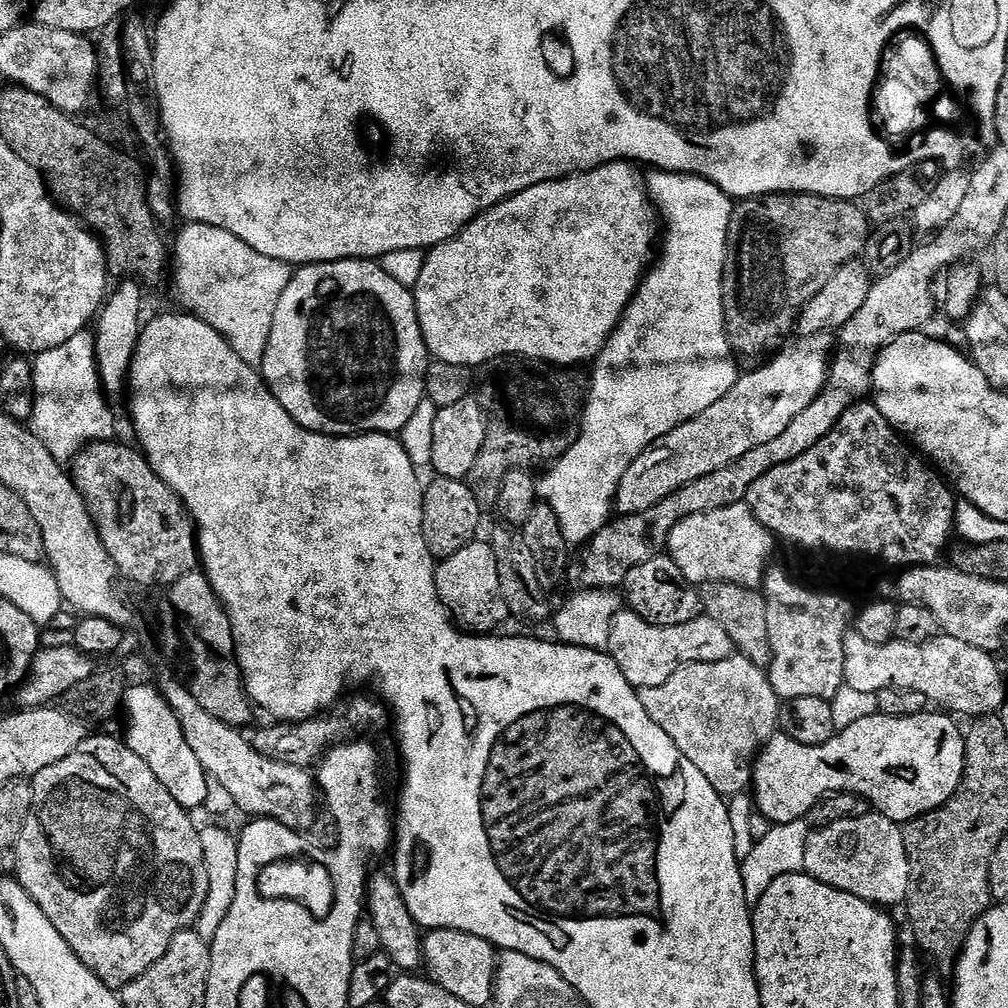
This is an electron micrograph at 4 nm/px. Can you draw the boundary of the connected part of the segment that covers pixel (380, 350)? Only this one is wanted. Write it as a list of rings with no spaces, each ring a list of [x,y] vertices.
[[[331,260],[325,264],[305,264],[297,267],[292,273],[286,290],[282,290],[282,298],[278,298],[278,306],[274,310],[274,322],[270,330],[270,342],[266,346],[262,375],[264,383],[278,398],[285,408],[303,428],[312,432],[320,432],[324,436],[358,436],[370,432],[398,434],[410,422],[410,414],[418,410],[418,406],[426,398],[425,384],[430,363],[428,347],[418,322],[418,310],[413,289],[402,286],[402,282],[394,282],[391,272],[387,272],[383,263],[376,260]]]

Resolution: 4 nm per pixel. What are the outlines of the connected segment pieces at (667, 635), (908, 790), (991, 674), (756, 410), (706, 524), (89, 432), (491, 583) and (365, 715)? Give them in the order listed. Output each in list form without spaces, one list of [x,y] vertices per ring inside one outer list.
[[[621,610],[616,615],[607,651],[622,670],[626,682],[639,690],[650,686],[662,686],[682,666],[698,662],[722,662],[722,658],[733,655],[730,634],[714,622],[714,618],[701,615],[694,622],[682,622],[682,626],[654,626],[638,613]]]
[[[940,710],[932,711],[936,712],[920,712],[917,716],[883,716],[883,714],[867,716],[866,718],[862,718],[862,722],[854,722],[854,726],[846,726],[845,728],[839,729],[836,736],[830,738],[830,742],[826,742],[822,746],[802,746],[802,742],[794,742],[794,738],[783,734],[770,737],[767,744],[760,749],[760,755],[756,757],[752,766],[750,795],[755,803],[755,811],[759,815],[765,816],[766,819],[772,821],[773,825],[803,820],[811,813],[812,808],[819,800],[833,796],[836,792],[849,792],[855,796],[861,796],[881,816],[890,818],[901,826],[907,824],[910,820],[916,820],[919,816],[925,816],[927,812],[933,812],[936,808],[941,808],[956,793],[958,786],[962,782],[962,774],[964,773],[965,733],[962,731],[962,728],[960,732],[959,726],[955,724],[957,721],[951,715],[945,714]]]
[[[852,630],[844,640],[844,649],[844,682],[854,690],[884,694],[887,688],[905,688],[933,700],[936,703],[933,705],[957,717],[967,718],[991,716],[999,713],[1006,704],[1004,676],[996,665],[997,657],[991,652],[983,652],[978,646],[970,646],[970,642],[958,642],[958,638],[953,636],[941,634],[925,644],[911,644],[898,639],[889,644],[875,644],[866,642],[862,634]]]
[[[829,333],[805,336],[797,341],[797,344],[789,343],[781,347],[769,359],[773,359],[769,364],[764,364],[761,368],[746,373],[745,376],[743,373],[737,379],[736,385],[725,396],[718,398],[714,406],[702,410],[702,414],[678,426],[670,434],[666,434],[651,445],[648,451],[642,453],[622,478],[616,491],[615,511],[620,516],[642,514],[658,506],[658,502],[670,498],[670,494],[682,490],[682,486],[706,474],[714,474],[714,470],[722,470],[722,466],[730,466],[730,462],[742,458],[742,454],[750,454],[750,450],[755,450],[757,446],[762,446],[773,438],[779,438],[786,431],[786,426],[790,426],[790,422],[794,422],[794,418],[798,418],[798,414],[802,414],[802,410],[806,410],[806,406],[810,406],[818,398],[824,385],[828,383],[828,369],[834,355],[834,340]]]
[[[742,503],[686,518],[674,526],[666,552],[691,584],[737,584],[743,588],[759,589],[764,583],[764,574],[770,567],[768,559],[776,544],[777,537],[758,522],[747,503]]]
[[[91,331],[74,334],[70,342],[39,353],[34,360],[35,402],[30,427],[61,462],[71,462],[87,444],[110,440],[117,434],[116,416],[101,385],[96,364],[96,338]]]
[[[473,542],[462,546],[458,554],[439,561],[436,566],[438,594],[457,625],[476,634],[492,634],[510,620],[507,599],[503,597],[499,566],[491,543]]]
[[[360,700],[349,708],[341,707],[339,709],[341,712],[337,716],[309,718],[299,722],[279,722],[280,724],[272,724],[269,728],[260,728],[256,733],[251,733],[250,739],[252,745],[267,756],[272,756],[275,760],[281,760],[287,764],[308,768],[316,759],[317,763],[329,750],[355,741],[357,738],[364,738],[356,736],[364,736],[371,728],[378,727],[384,720],[385,709],[379,703],[377,704],[372,700]]]

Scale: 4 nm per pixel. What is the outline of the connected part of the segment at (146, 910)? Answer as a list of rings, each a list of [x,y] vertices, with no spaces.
[[[85,735],[84,741],[62,762],[54,762],[54,766],[46,766],[36,776],[31,777],[32,789],[34,790],[34,802],[30,810],[30,818],[26,818],[26,826],[22,826],[22,838],[18,838],[14,849],[16,855],[15,879],[19,880],[20,885],[26,892],[38,902],[42,914],[54,922],[54,928],[78,954],[78,958],[84,963],[94,975],[103,982],[108,988],[119,990],[134,982],[174,942],[174,934],[189,931],[195,925],[198,914],[202,914],[202,906],[206,906],[206,894],[210,890],[210,878],[206,874],[206,858],[202,858],[202,842],[200,841],[200,828],[191,820],[190,812],[178,804],[171,796],[169,790],[162,786],[162,782],[150,766],[146,764],[125,743],[123,739],[115,740],[112,736],[92,736]]]

